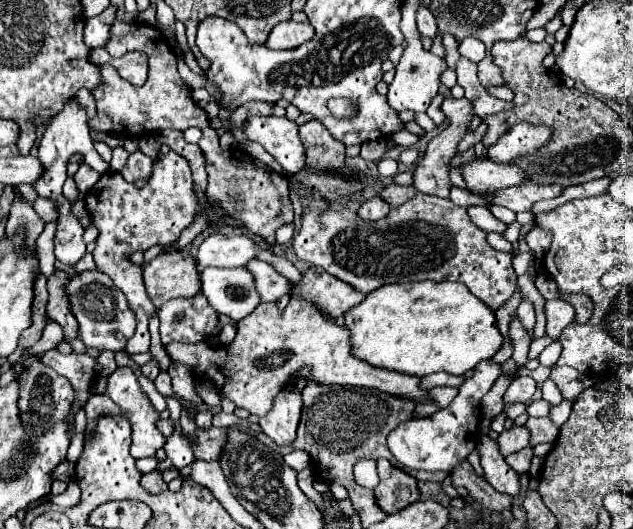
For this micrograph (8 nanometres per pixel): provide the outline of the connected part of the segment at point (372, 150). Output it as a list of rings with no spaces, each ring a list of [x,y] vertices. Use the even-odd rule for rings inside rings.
[[[375,139],[375,141],[363,143],[359,155],[361,155],[365,161],[375,161],[375,163],[377,163],[379,159],[385,157],[385,153],[387,153],[389,149],[391,149],[391,147],[389,147],[387,139]]]

